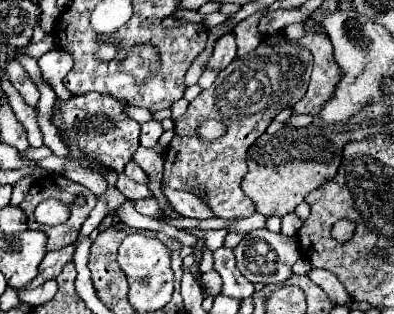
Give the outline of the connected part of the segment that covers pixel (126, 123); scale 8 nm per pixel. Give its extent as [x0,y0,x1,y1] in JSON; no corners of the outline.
[54,92,152,200]

